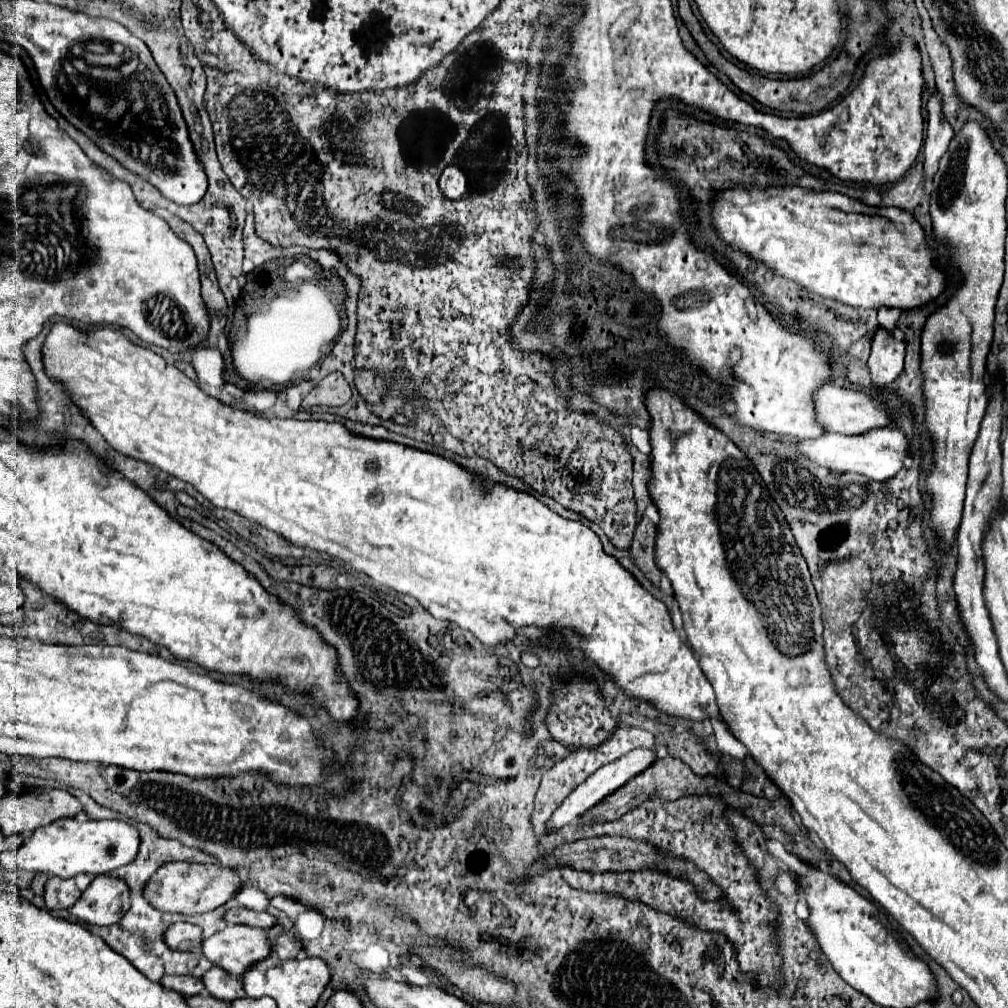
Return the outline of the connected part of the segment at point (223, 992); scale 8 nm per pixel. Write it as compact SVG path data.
M212 967L210 973L206 973L206 977L202 977L206 991L210 995L214 995L216 999L222 999L226 1003L232 1003L236 999L246 997L244 985L242 985L242 977L232 977L230 973L226 973L224 969Z

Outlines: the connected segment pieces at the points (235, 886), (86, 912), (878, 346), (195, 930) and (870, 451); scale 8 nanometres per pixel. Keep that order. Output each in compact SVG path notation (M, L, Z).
M176 861L166 863L150 883L146 885L146 899L162 911L168 913L182 913L182 915L200 915L206 911L214 911L228 903L240 889L242 879L236 869L222 867L222 865L202 865L202 863L188 863Z
M114 875L96 877L68 909L80 921L90 925L112 925L130 909L130 889L126 881Z
M878 329L872 337L872 351L868 357L868 369L876 385L890 385L904 367L904 341L896 341L886 329Z
M174 923L164 937L166 945L170 949L178 949L178 951L196 951L204 937L202 937L202 929L192 925L192 923Z
M896 427L874 429L858 437L846 437L840 433L824 433L818 439L806 439L798 443L798 451L806 455L812 463L828 467L834 473L854 471L874 481L886 481L886 479L892 479L904 467L904 459L910 457L910 439Z

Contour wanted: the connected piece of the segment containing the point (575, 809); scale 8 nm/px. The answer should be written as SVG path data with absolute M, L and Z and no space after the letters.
M634 749L634 751L626 753L626 755L622 755L620 759L616 759L616 761L612 761L612 763L600 767L594 775L590 775L582 785L578 785L578 787L562 801L562 805L560 805L560 807L554 811L554 815L546 821L546 829L548 829L548 831L554 831L554 829L562 829L564 825L572 823L574 819L578 819L580 815L584 815L590 807L594 807L596 803L600 803L604 797L608 797L610 793L614 793L616 789L620 789L622 785L626 785L632 777L636 777L638 773L642 773L644 769L648 769L656 759L658 759L658 755L656 755L654 751L650 751L650 749Z

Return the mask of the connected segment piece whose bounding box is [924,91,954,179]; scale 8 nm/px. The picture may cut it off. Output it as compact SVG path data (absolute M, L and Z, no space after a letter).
M934 91L928 99L928 127L926 127L926 139L924 139L924 173L926 179L934 177L934 169L938 167L938 161L942 153L946 153L946 145L950 143L950 137L954 135L954 129L946 121L942 113L942 103L938 93Z

